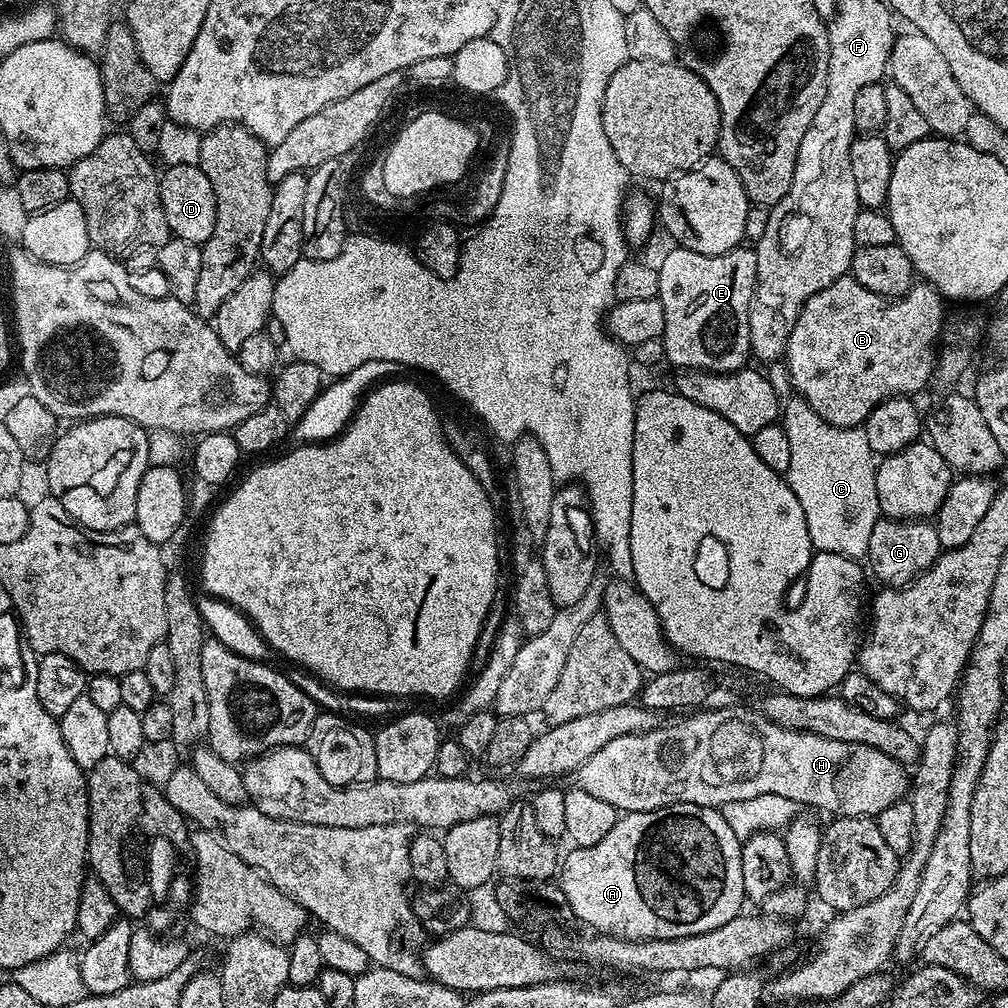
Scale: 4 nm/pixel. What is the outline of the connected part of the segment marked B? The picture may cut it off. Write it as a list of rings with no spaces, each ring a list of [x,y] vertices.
[[[840,276],[834,282],[830,282],[830,286],[826,286],[824,290],[818,290],[805,304],[800,308],[798,318],[794,322],[794,326],[790,330],[790,338],[788,345],[784,347],[783,363],[787,365],[789,378],[792,382],[792,387],[798,393],[798,396],[809,403],[809,406],[825,420],[826,423],[832,424],[835,427],[842,428],[859,428],[863,425],[864,420],[870,414],[870,410],[874,410],[874,406],[878,406],[883,400],[889,400],[892,396],[907,396],[911,397],[912,392],[920,392],[927,384],[928,380],[933,377],[936,366],[936,353],[938,345],[936,339],[940,336],[940,327],[944,324],[944,307],[946,301],[937,288],[931,284],[923,282],[913,283],[912,288],[905,296],[901,296],[894,300],[885,300],[884,297],[874,294],[870,290],[866,290],[866,286],[852,277]]]

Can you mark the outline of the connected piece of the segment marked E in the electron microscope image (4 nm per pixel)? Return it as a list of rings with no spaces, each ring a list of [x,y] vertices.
[[[672,246],[672,249],[664,256],[664,261],[658,264],[660,275],[660,292],[658,299],[662,302],[662,310],[666,314],[666,326],[664,327],[664,360],[672,363],[676,370],[691,370],[694,372],[739,372],[741,368],[749,363],[752,356],[752,343],[750,342],[750,322],[748,311],[752,305],[752,294],[756,290],[756,258],[757,253],[751,252],[747,246],[732,249],[726,254],[711,256],[710,254],[698,254],[689,248]]]

